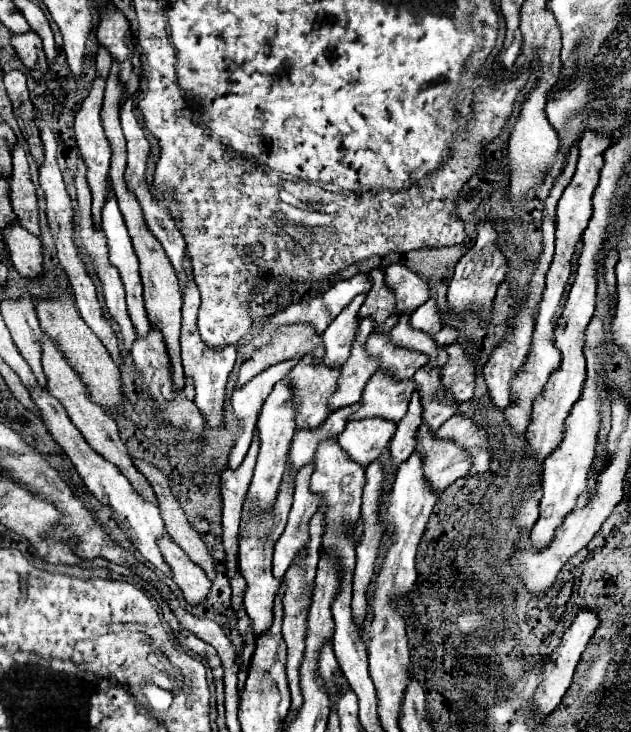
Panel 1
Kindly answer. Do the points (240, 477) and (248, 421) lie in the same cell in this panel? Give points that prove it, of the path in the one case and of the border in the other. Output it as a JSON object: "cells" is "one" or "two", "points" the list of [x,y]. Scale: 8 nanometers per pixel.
{"cells":"two","points":[[228,467],[235,469],[241,465],[243,458],[245,458],[247,452],[249,451],[249,446],[251,445],[254,433],[257,431]]}

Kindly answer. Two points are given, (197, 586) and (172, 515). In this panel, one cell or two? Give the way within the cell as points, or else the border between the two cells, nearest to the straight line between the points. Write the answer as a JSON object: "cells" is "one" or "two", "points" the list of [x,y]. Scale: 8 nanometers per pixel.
{"cells":"two","points":[[168,537],[175,544],[178,544],[185,551],[185,554],[197,566],[203,569],[207,578],[212,581]]}

